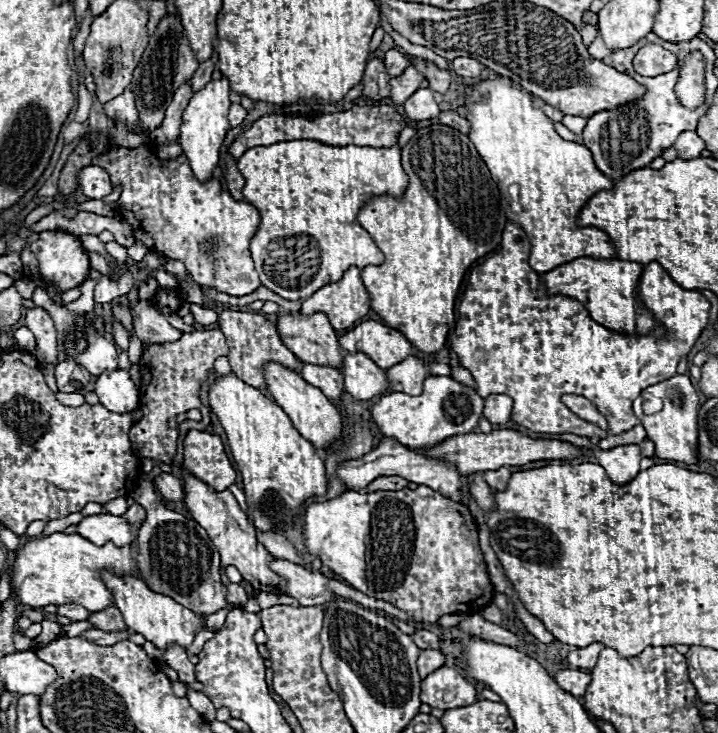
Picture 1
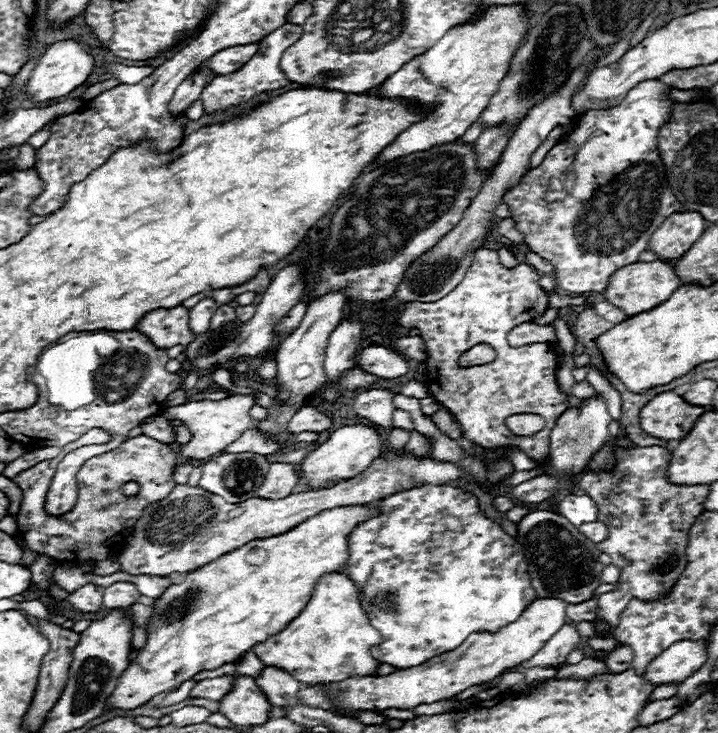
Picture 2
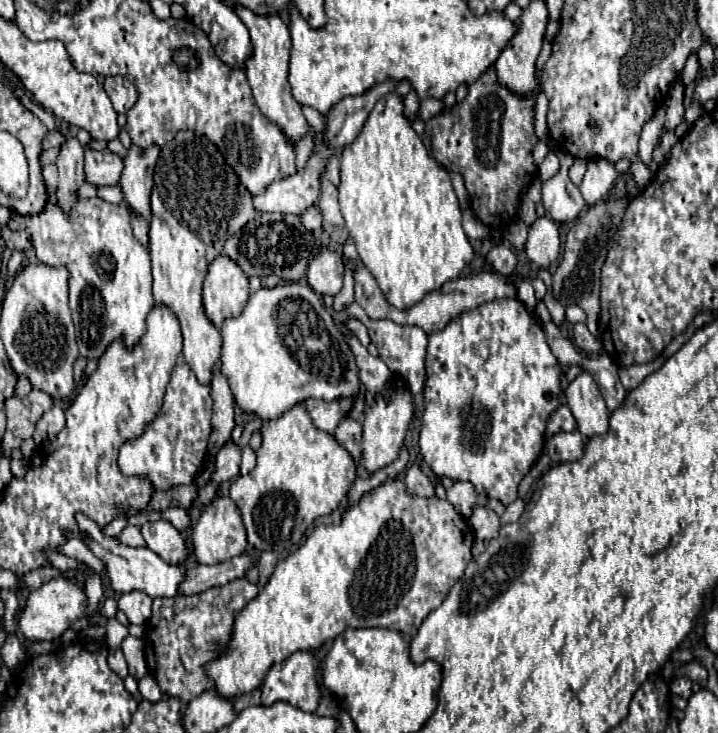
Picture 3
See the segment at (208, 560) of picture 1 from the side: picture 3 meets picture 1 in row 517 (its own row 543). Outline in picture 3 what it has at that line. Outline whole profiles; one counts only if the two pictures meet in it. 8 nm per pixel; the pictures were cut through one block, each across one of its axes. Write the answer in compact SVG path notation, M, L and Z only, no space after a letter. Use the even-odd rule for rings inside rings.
M148 522L142 526L142 536L146 540L146 546L160 558L168 560L168 564L184 564L188 548L180 532L170 522Z

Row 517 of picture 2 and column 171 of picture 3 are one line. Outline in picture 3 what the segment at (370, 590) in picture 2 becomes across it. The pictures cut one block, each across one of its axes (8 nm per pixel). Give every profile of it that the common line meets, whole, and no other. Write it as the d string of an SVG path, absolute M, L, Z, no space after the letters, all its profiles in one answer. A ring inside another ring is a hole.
M180 362L170 378L166 388L164 404L156 420L146 428L146 432L126 442L120 448L118 466L120 470L130 476L148 476L152 486L158 490L166 490L178 484L190 484L206 458L206 438L210 434L210 416L212 416L212 396L210 388L198 384L194 372L188 364Z

